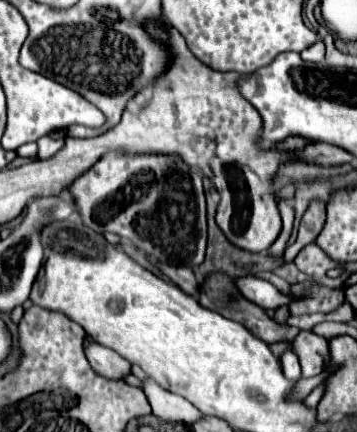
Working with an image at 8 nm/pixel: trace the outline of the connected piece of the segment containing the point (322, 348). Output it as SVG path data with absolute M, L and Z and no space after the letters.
M301 331L299 335L295 335L295 341L291 341L291 349L301 363L303 377L315 377L329 365L329 343L311 331Z

